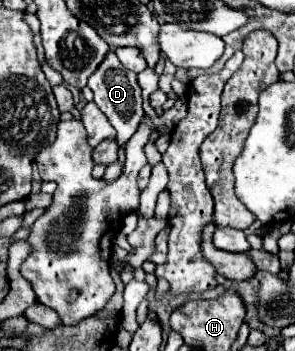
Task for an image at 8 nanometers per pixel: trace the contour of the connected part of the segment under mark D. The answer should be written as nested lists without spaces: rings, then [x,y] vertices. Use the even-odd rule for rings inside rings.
[[[111,49],[111,53],[107,53],[107,57],[101,61],[99,69],[95,69],[95,73],[89,77],[87,83],[93,93],[95,93],[95,103],[97,107],[107,115],[109,123],[115,127],[117,131],[117,141],[119,145],[125,145],[131,135],[135,133],[135,129],[139,127],[139,121],[143,117],[143,107],[141,107],[141,87],[137,83],[137,73],[131,73],[127,69],[123,69],[121,61],[117,59],[115,51]]]

